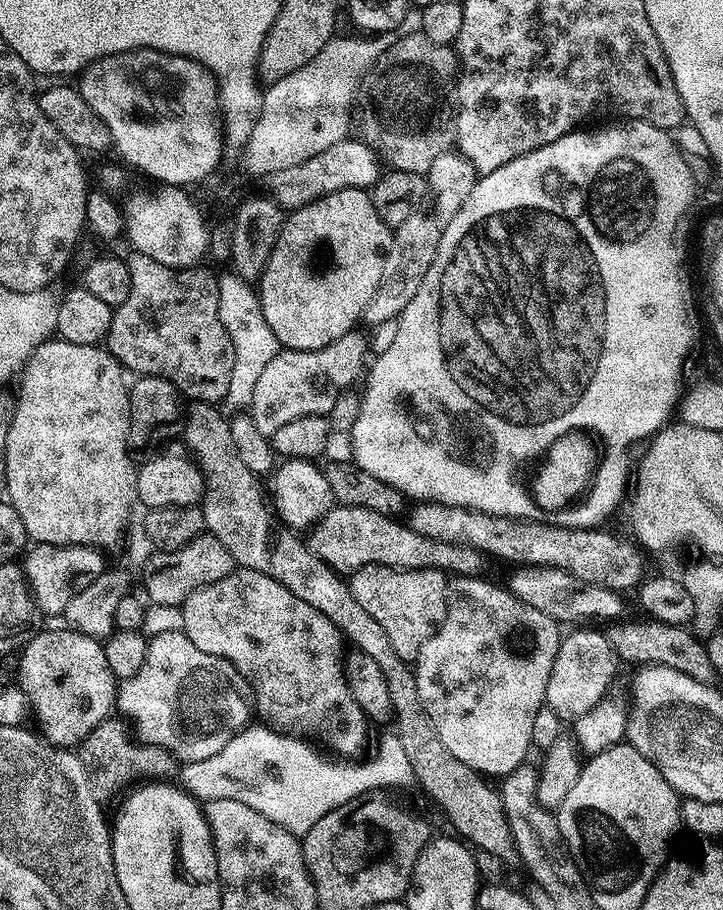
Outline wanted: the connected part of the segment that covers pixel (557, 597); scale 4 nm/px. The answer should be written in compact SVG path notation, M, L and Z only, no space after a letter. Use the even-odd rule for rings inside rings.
M520 566L515 569L512 581L506 584L508 591L526 602L526 606L534 606L534 610L542 610L550 618L567 626L579 616L612 616L624 606L625 597L621 593L603 588L597 584L582 584L569 572L560 568L529 568Z

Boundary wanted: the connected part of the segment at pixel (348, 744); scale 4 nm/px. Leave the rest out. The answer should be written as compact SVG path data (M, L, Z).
M237 567L226 578L218 578L218 582L210 582L210 586L194 590L194 594L184 599L182 609L185 616L183 631L190 642L194 642L198 650L220 656L236 667L250 689L255 715L257 712L272 731L315 742L321 749L337 752L340 758L356 758L354 756L363 750L370 721L362 706L354 700L344 672L345 637L341 636L334 622L314 610L310 602L294 598L282 582L274 582L274 578L258 570Z

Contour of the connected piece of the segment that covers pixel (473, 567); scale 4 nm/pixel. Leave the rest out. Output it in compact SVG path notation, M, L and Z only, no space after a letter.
M336 504L314 525L310 535L312 537L306 540L308 547L318 554L318 558L322 558L322 562L341 574L354 573L362 566L381 564L402 570L438 568L445 574L457 572L457 577L472 578L479 573L476 571L482 561L482 554L478 550L450 542L434 542L434 538L422 538L422 534L414 534L407 523L362 506Z

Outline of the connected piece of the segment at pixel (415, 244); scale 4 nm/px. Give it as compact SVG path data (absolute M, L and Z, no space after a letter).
M449 150L434 158L430 170L426 173L426 179L430 200L432 198L432 212L423 216L423 211L417 210L410 218L406 218L406 222L402 222L394 229L392 246L384 258L382 282L374 298L370 298L362 317L365 325L367 323L391 325L402 314L402 310L406 310L410 298L418 294L418 286L422 286L422 278L426 278L426 270L430 270L436 257L444 227L450 222L450 218L454 218L454 214L458 214L462 202L466 202L470 190L476 185L478 173L459 151Z

